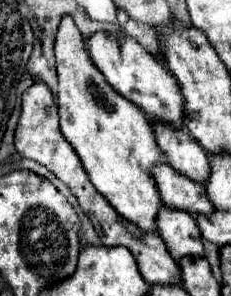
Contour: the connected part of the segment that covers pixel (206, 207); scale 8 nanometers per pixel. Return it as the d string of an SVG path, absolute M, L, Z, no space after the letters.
M157 164L155 170L151 170L151 176L165 206L185 210L193 216L209 216L215 210L205 194L203 184L197 184L187 176L179 176L179 172L175 168L169 168L169 164Z

